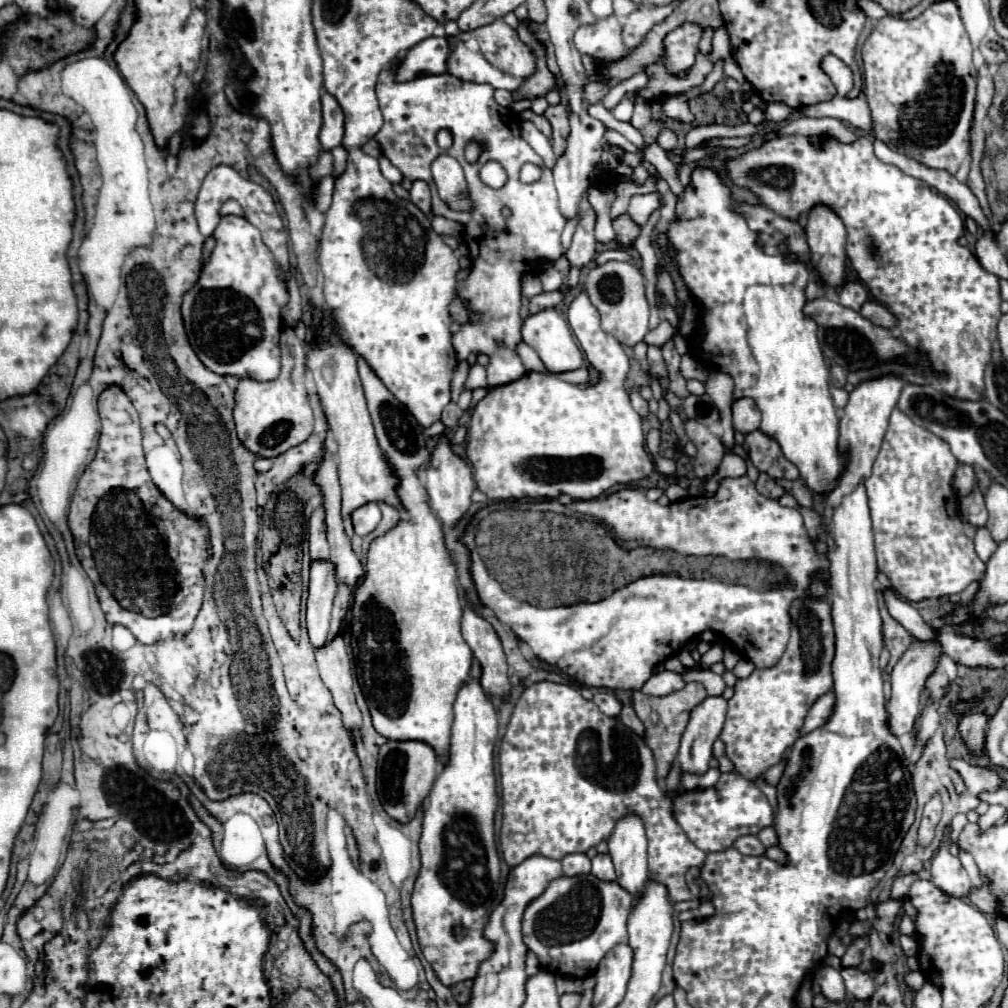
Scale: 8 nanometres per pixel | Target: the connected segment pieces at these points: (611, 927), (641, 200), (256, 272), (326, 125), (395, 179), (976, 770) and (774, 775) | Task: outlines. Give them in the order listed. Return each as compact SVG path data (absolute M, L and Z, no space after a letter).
M589 875L559 877L551 881L523 917L523 941L537 955L539 965L559 977L585 979L597 971L599 961L617 943L627 943L627 917L633 909L633 895L615 881L601 881Z
M653 191L653 193L647 193L647 195L633 195L631 201L629 201L629 209L627 213L631 215L631 219L637 223L637 225L645 225L647 219L651 217L653 211L659 209L659 193Z
M223 217L215 231L215 249L211 259L203 265L199 281L183 297L181 313L185 319L187 337L207 369L219 375L251 377L257 381L271 381L279 375L279 333L281 307L289 301L285 283L279 281L279 269L273 255L261 241L261 233L243 217Z
M323 91L323 95L321 95L321 105L323 105L323 127L319 133L319 141L321 141L323 149L331 151L333 147L343 143L345 115L343 115L337 99L333 99L333 95L329 95L327 91Z
M379 157L379 163L381 163L381 173L385 175L387 181L391 181L393 185L401 185L403 183L403 173L397 167L393 167L385 157Z
M957 759L951 761L951 767L955 767L961 773L967 789L973 795L979 795L983 791L999 791L1001 785L1003 785L1003 777L991 767L971 765L967 761L957 761Z
M781 759L777 765L773 765L773 767L765 773L765 781L771 783L771 785L775 785L775 783L781 779L783 771L785 771L785 763L787 763L787 759Z

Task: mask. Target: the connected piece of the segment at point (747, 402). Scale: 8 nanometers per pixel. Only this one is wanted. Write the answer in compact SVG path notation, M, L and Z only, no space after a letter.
M749 398L735 400L733 403L733 429L747 435L751 431L759 429L759 421L761 421L761 413L755 407L755 403Z

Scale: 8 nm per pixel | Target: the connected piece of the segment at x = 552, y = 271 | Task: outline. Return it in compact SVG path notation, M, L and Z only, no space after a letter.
M549 267L541 273L541 283L543 283L543 291L555 291L563 285L563 275L555 267Z

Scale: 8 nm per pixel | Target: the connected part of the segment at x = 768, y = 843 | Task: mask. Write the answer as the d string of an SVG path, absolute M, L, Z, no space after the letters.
M765 827L759 835L761 843L765 843L765 847L773 847L773 845L779 845L779 839L777 839L777 831L773 827Z

